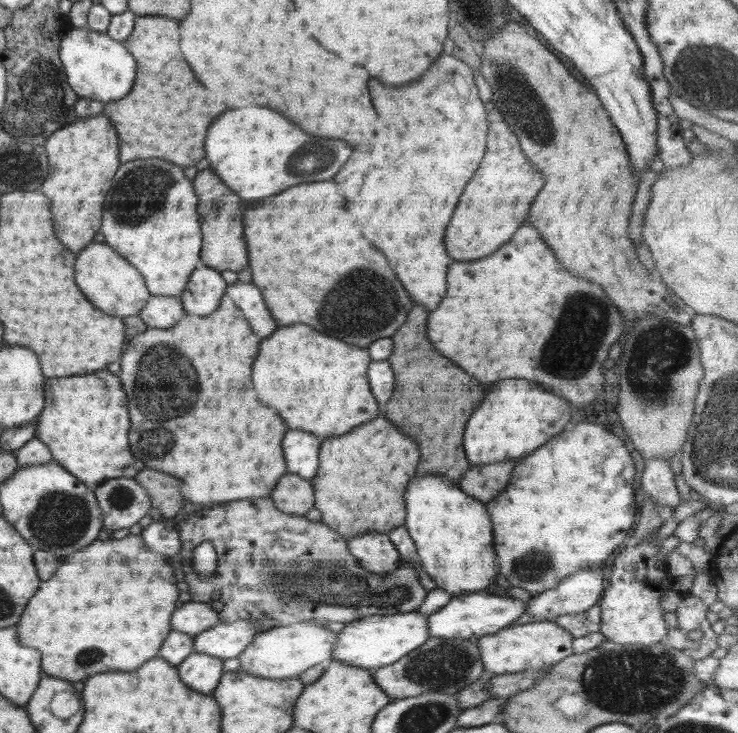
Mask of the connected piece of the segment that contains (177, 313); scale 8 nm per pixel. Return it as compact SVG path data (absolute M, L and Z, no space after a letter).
M150 295L148 303L139 311L140 318L148 328L167 329L174 326L185 311L180 296Z

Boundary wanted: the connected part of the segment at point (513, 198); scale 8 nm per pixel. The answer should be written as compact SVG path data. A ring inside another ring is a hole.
M486 102L488 112L488 148L480 168L474 178L468 182L466 190L460 196L460 202L454 210L452 220L446 228L444 244L453 260L480 260L498 251L506 245L516 228L526 220L528 210L544 186L544 176L528 164L528 158L520 150L518 138L502 120L494 104Z

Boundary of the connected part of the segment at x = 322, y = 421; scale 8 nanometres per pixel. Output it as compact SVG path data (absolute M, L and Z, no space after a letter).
M292 324L278 328L262 340L260 354L252 366L252 384L258 392L258 398L264 404L276 408L290 428L302 428L324 440L328 436L340 436L342 432L350 432L350 428L384 413L368 383L368 366L372 361L367 348L350 346L342 340L312 330L308 324Z

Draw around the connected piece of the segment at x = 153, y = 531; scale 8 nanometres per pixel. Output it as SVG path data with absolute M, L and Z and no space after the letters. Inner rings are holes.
M164 519L154 522L143 528L141 534L144 543L150 546L154 552L166 555L174 555L182 550L180 533L174 519Z

